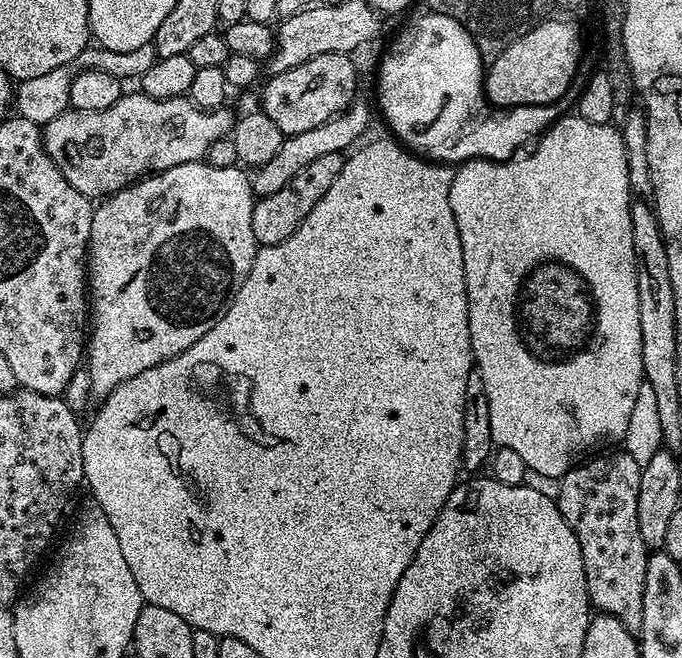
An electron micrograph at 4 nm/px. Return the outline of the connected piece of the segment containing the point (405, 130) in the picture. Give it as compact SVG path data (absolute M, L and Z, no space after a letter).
M425 11L424 16L420 16L417 20L412 20L408 24L408 29L393 42L388 48L388 53L384 56L384 61L380 64L380 108L384 111L384 120L392 127L391 135L395 137L401 145L407 146L413 153L423 154L425 157L431 158L436 162L443 162L449 166L459 165L466 160L510 160L513 159L521 151L520 148L524 143L535 141L544 135L544 132L550 125L559 120L562 116L567 116L575 109L577 100L580 99L582 90L588 85L589 73L584 70L577 71L576 78L572 82L571 88L567 92L563 92L553 104L519 104L513 108L498 108L491 100L488 99L484 91L484 78L486 75L486 64L480 55L478 46L474 46L474 38L470 38L467 30L458 22L454 22L454 18L446 18L446 14L438 14L437 12Z

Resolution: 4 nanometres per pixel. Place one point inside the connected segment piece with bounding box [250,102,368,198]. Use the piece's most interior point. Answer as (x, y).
(336, 135)

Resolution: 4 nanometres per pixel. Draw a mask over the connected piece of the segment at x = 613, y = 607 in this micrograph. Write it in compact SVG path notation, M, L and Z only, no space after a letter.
M623 450L612 452L609 456L595 456L588 458L593 460L577 463L565 476L559 477L555 501L562 518L566 518L574 530L574 538L578 538L591 607L597 613L618 618L622 626L636 634L642 622L642 590L646 590L646 562L650 555L646 542L642 542L642 530L638 530L638 482L642 465L634 462L634 458Z

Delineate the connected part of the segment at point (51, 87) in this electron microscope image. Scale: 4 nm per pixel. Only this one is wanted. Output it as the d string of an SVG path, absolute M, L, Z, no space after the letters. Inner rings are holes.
M155 43L138 46L138 50L126 50L125 52L89 46L82 50L82 54L78 54L78 58L66 62L66 66L58 66L41 76L19 81L14 88L15 115L26 118L26 122L34 122L41 126L49 124L69 107L70 86L73 85L74 78L78 78L78 74L86 70L102 70L102 74L114 74L114 78L118 78L121 82L128 82L132 79L135 81L144 76L146 70L150 70L150 66L154 66L156 59L158 57Z

